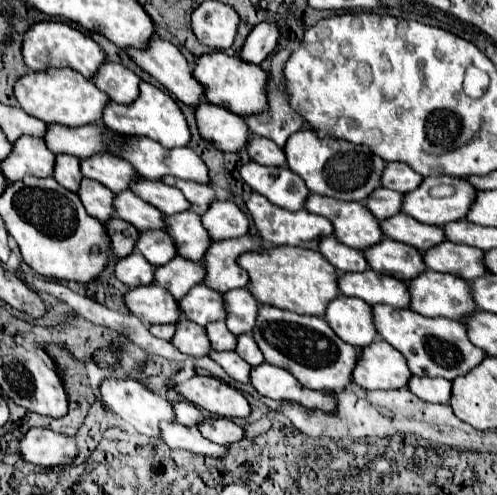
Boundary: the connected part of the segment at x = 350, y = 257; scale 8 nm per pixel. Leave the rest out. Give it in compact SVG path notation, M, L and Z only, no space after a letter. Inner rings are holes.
M327 236L319 240L319 252L331 262L339 272L363 272L367 270L367 262L363 252L341 244L335 236Z

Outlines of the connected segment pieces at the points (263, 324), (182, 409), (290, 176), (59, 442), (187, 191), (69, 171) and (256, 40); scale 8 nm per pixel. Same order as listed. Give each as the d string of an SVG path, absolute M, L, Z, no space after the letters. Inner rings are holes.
M259 306L251 336L263 352L265 362L291 372L301 386L323 392L341 390L345 384L349 384L351 372L361 354L361 348L349 346L337 338L321 316L301 316L273 306Z
M179 400L179 402L169 402L169 404L173 404L175 420L177 420L179 424L185 424L185 426L197 426L197 424L203 420L203 412L201 412L197 406L189 404L189 402Z
M247 162L239 168L239 174L255 192L287 210L301 210L309 194L305 182L301 182L301 178L287 166L261 166L257 162Z
M31 428L21 440L19 450L27 462L43 468L71 464L79 454L75 438L47 428Z
M173 176L163 178L163 182L165 182L165 184L169 184L169 186L179 188L191 204L195 204L195 206L199 206L199 208L201 208L201 214L205 214L205 212L207 212L207 208L209 208L209 204L215 200L215 190L213 190L209 184L189 182L189 180L173 178Z
M57 154L57 166L53 166L53 178L67 190L77 192L77 186L81 182L81 170L79 170L79 158L69 154Z
M257 24L251 34L245 38L245 44L239 52L239 58L247 64L261 64L277 46L279 30L275 24Z

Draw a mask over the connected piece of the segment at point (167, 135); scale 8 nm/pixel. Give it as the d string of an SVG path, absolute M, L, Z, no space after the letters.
M141 82L139 84L139 96L137 100L133 100L131 104L117 104L117 102L109 102L105 106L103 112L103 124L107 128L111 128L117 134L127 134L127 136L147 136L157 140L159 144L163 144L165 148L177 148L177 146L187 146L191 140L185 116L181 114L179 106L175 104L175 100L163 92L161 88Z

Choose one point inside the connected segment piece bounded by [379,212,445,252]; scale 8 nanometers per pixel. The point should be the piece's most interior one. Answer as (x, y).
(402, 228)

